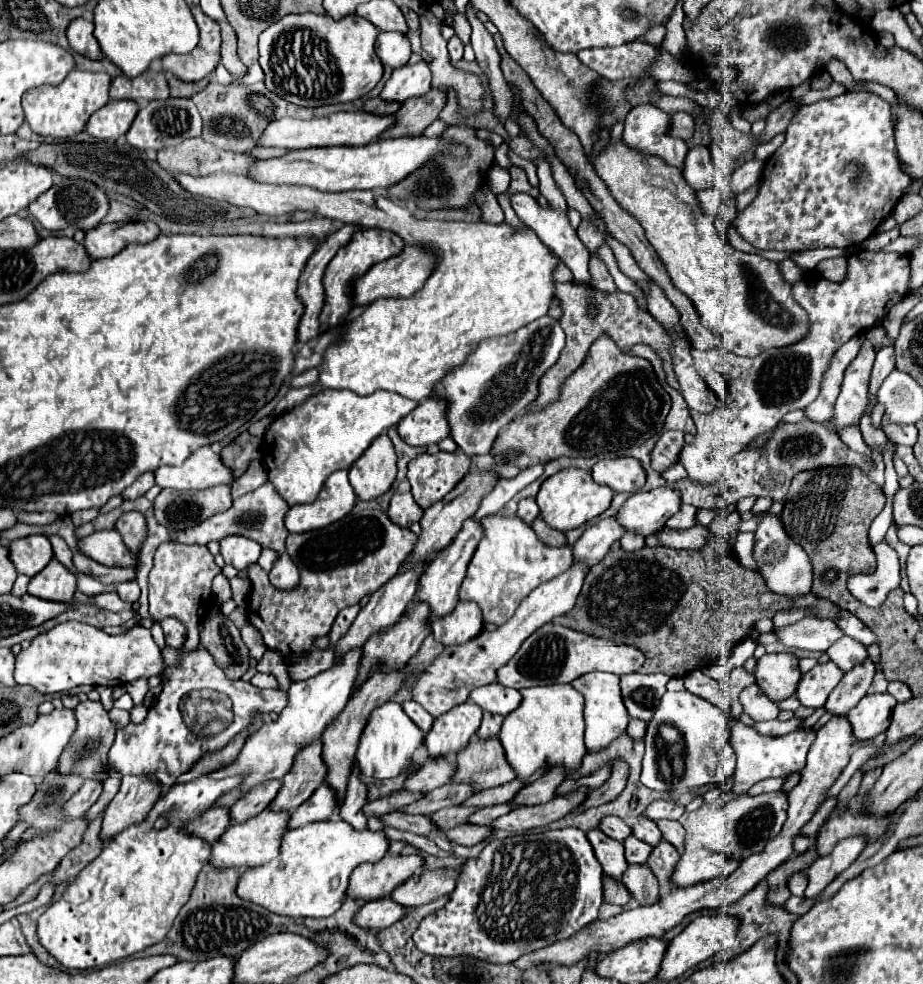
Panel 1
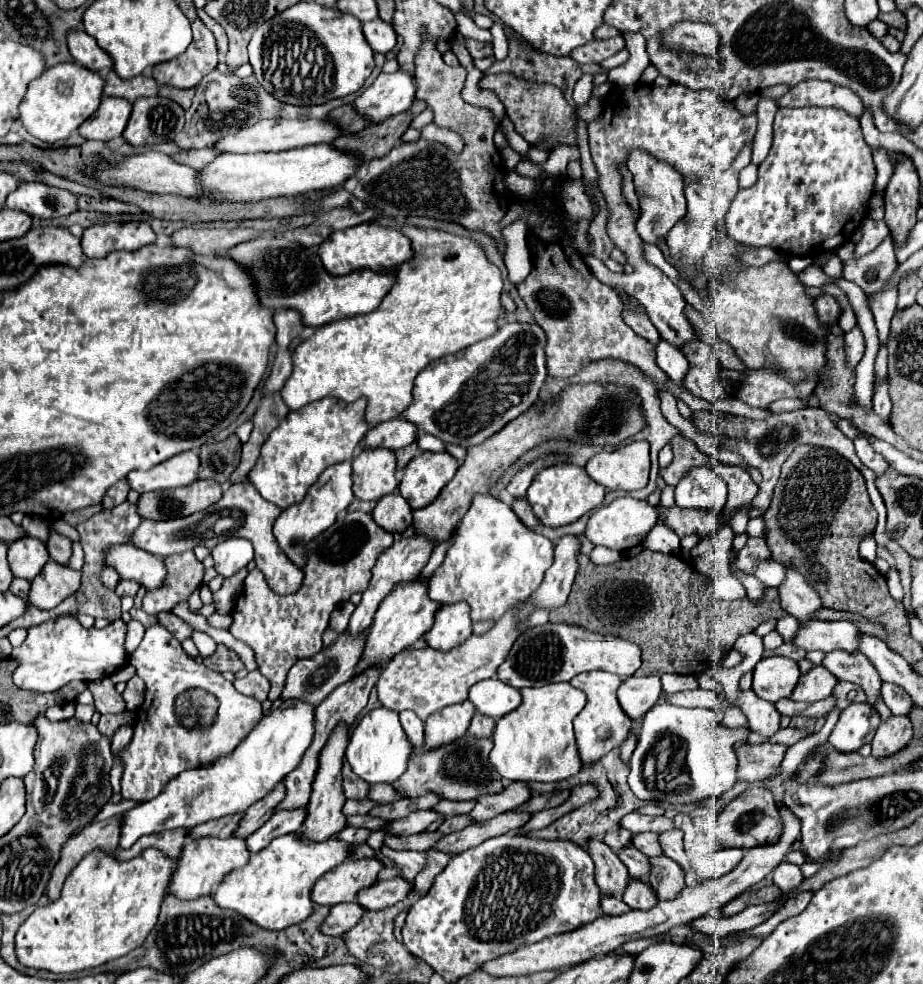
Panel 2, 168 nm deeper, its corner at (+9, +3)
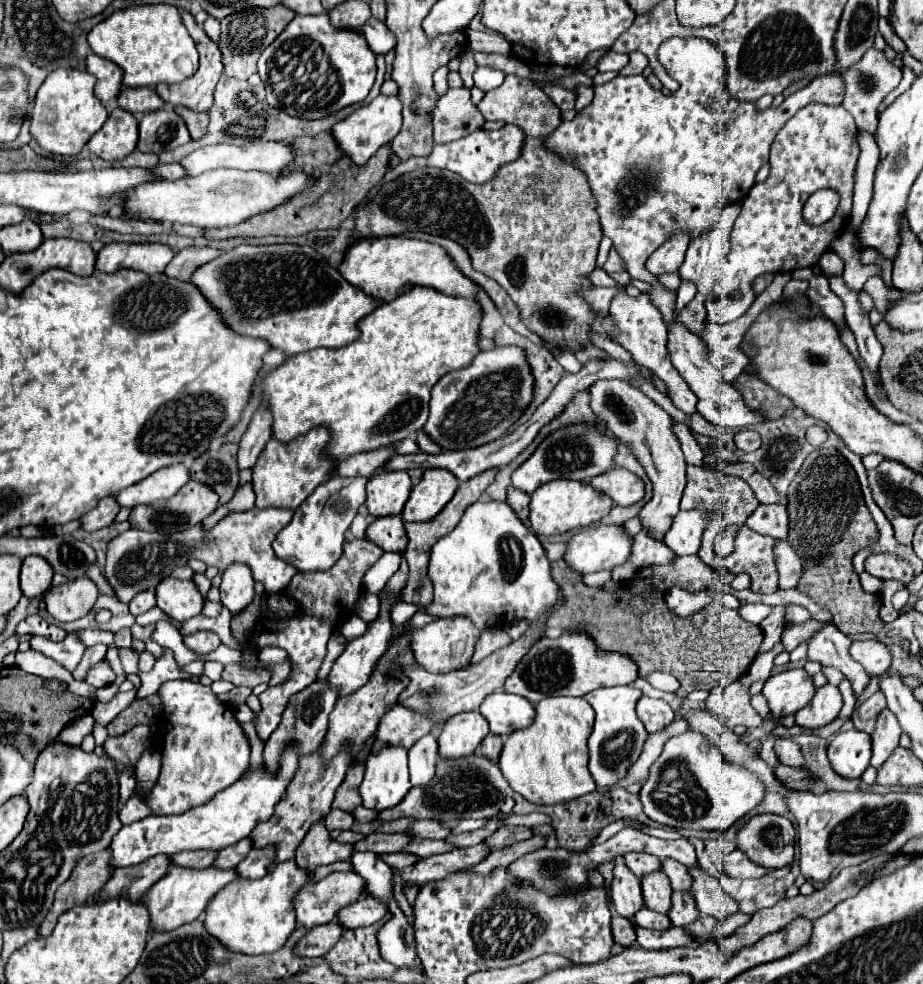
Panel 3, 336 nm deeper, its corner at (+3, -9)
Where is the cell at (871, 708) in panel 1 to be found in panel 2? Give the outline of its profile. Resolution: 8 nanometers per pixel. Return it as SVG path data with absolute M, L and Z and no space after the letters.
M867 702L851 704L841 712L829 736L829 744L843 754L857 752L863 744L869 744L873 740L879 724L881 720L877 710L871 708Z

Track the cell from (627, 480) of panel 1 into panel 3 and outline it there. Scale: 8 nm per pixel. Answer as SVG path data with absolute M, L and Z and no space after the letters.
M613 468L599 474L591 480L591 484L595 490L607 494L617 506L631 506L645 496L645 482L625 468Z

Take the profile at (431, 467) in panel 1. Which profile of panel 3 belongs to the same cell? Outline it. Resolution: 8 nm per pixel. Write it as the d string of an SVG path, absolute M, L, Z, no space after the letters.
M427 468L401 512L405 522L425 522L441 512L441 508L453 498L459 480L443 468Z

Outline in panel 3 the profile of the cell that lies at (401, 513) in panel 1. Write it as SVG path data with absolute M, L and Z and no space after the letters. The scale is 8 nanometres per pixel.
M401 516L375 518L375 522L367 528L365 536L377 546L381 546L385 552L403 554L407 548L407 534Z

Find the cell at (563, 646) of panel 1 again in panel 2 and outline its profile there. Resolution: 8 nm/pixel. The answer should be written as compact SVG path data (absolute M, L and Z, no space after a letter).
M547 622L543 626L527 628L521 634L521 638L515 640L505 662L499 666L497 676L501 682L513 688L525 688L525 686L545 686L551 682L569 682L573 676L589 670L605 670L621 678L627 678L635 674L639 666L641 666L641 650L637 644L629 640L617 636L607 638L597 632L589 632L581 626Z

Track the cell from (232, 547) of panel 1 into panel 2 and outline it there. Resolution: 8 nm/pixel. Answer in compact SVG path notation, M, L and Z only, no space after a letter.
M229 538L215 546L211 552L215 560L215 570L223 578L233 576L253 560L253 546L245 538Z

